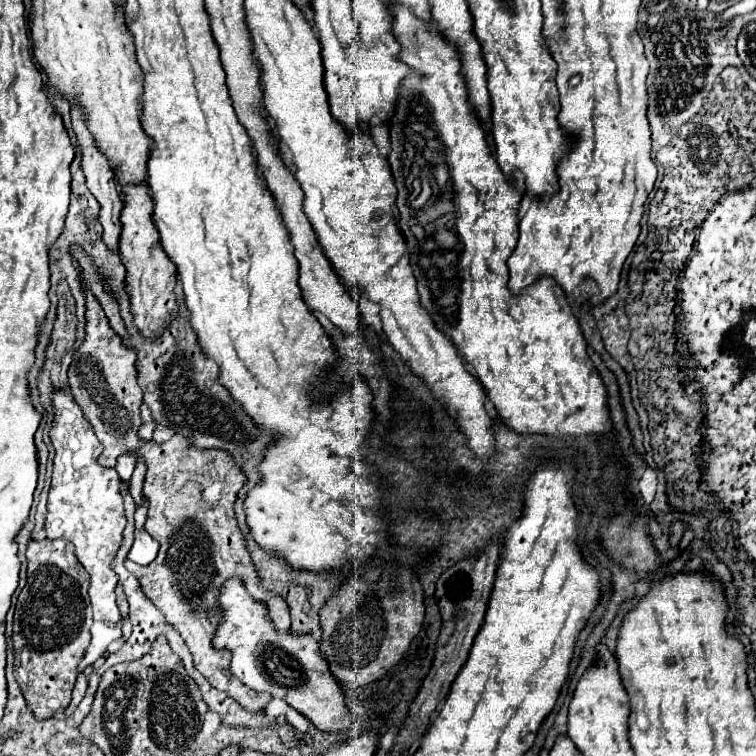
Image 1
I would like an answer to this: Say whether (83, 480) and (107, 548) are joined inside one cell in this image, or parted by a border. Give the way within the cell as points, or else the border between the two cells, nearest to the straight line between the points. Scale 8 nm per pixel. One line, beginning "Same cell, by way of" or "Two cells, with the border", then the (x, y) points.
Same cell, by way of (91, 523)

